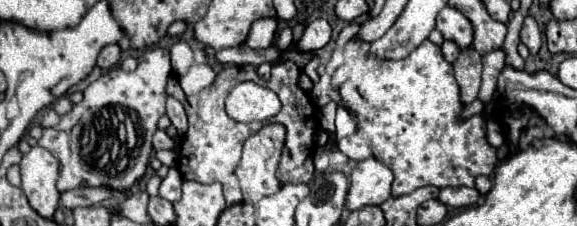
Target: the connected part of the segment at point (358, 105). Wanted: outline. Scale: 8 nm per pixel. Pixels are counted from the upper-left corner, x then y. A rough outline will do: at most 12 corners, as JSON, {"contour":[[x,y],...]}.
{"contour":[[441,48],[357,76],[341,94],[395,174],[393,196],[475,186],[495,148],[459,124]]}

